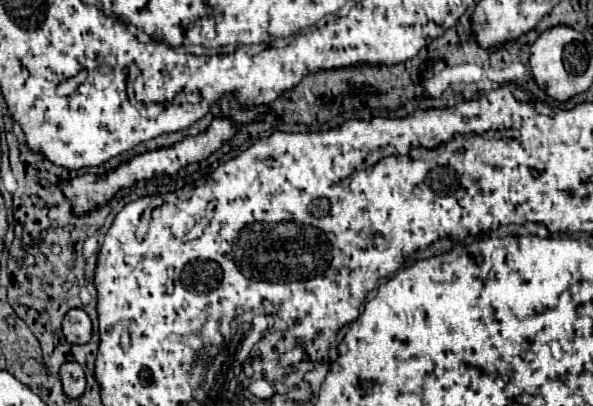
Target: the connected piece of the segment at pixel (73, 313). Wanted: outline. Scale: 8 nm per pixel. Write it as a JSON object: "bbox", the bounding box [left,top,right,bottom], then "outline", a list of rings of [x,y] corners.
{"bbox":[62,309,92,343],"outline":[[[70,309],[62,321],[62,333],[68,343],[88,343],[92,335],[90,317],[84,309]]]}

